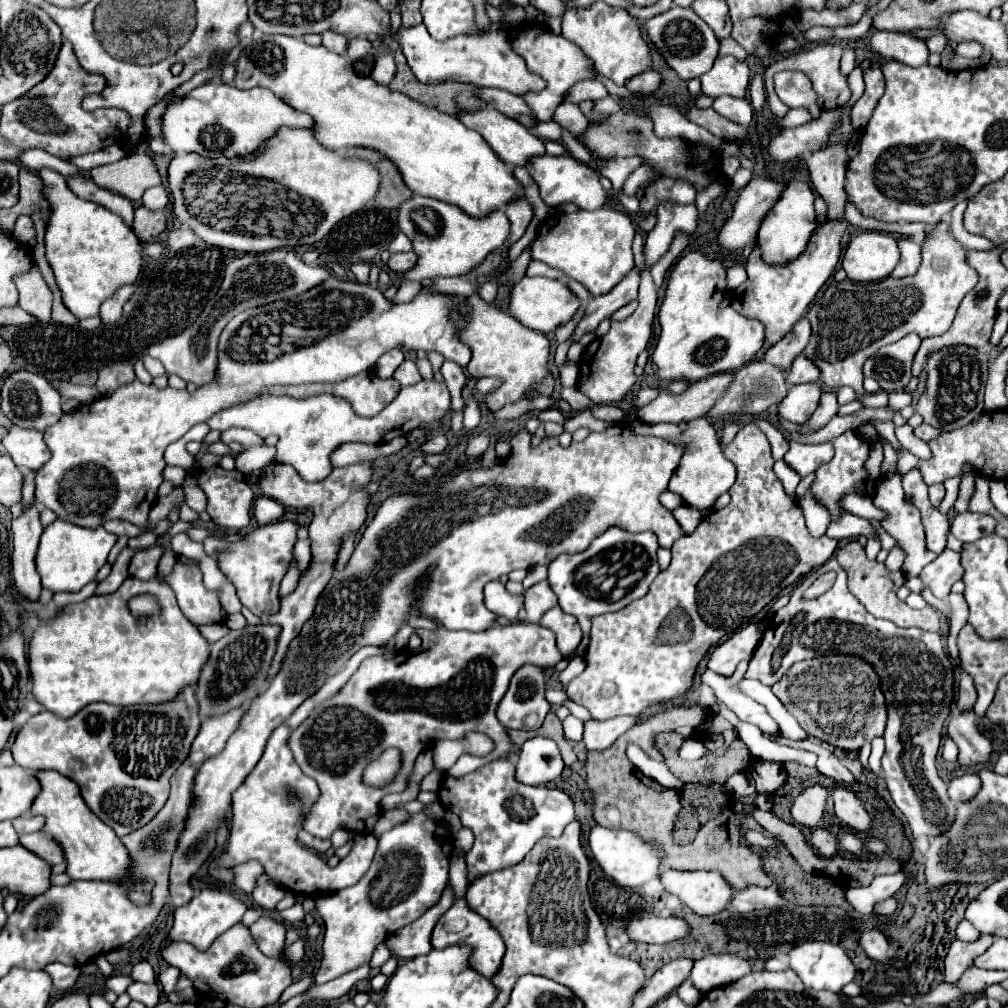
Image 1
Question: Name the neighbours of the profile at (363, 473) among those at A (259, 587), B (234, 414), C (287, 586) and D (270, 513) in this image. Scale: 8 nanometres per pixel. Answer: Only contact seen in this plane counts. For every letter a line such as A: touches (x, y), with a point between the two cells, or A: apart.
A: touches (276, 612)
B: touches (301, 475)
C: touches (294, 588)
D: touches (274, 499)

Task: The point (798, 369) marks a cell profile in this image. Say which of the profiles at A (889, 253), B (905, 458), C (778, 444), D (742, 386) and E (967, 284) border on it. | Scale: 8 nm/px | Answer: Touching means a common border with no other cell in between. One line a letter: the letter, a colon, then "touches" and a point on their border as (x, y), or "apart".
A: apart
B: apart
C: apart
D: touches (785, 380)
E: touches (814, 363)

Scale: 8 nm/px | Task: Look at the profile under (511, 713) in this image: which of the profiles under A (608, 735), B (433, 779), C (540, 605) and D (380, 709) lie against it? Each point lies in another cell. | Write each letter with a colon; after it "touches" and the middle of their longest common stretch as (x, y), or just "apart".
A: apart
B: apart
C: apart
D: touches (508, 688)

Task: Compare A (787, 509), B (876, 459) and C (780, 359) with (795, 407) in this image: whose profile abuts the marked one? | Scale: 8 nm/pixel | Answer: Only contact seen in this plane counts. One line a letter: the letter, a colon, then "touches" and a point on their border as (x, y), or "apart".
A: apart
B: apart
C: apart

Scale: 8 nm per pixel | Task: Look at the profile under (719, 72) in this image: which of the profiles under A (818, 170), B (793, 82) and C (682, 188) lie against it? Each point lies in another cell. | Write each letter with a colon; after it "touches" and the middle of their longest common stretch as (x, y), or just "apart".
A: apart
B: apart
C: apart

